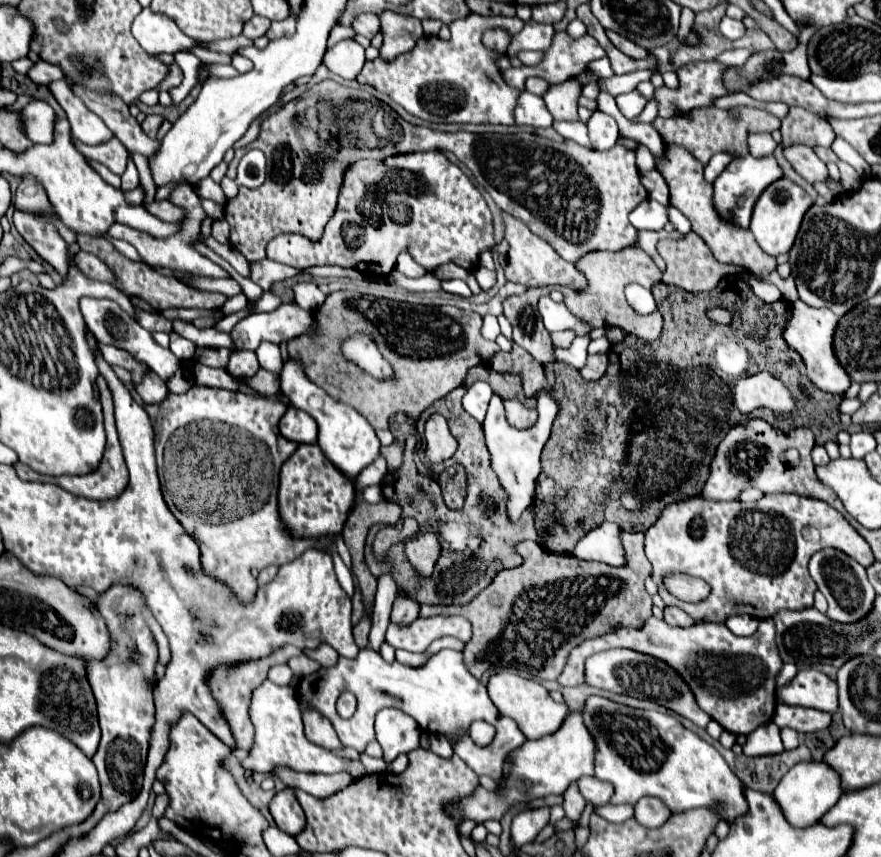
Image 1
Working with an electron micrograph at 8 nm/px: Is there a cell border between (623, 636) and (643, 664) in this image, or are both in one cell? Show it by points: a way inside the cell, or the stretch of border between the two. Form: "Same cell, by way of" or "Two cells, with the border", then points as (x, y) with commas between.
Two cells, with the border (601, 652), (615, 648), (631, 649), (644, 655), (650, 655), (654, 659), (659, 659), (671, 667)

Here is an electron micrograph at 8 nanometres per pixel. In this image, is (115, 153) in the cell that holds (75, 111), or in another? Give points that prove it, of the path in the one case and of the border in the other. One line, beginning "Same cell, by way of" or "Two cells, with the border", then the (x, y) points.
Two cells, with the border (73, 138), (78, 138), (80, 141), (82, 141), (82, 143), (86, 143), (86, 145), (100, 145), (100, 143), (108, 142), (113, 136)

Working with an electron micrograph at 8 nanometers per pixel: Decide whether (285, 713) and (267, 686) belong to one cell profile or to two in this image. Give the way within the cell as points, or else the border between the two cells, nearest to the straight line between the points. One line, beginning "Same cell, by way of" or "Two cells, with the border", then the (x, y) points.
Same cell, by way of (269, 704)

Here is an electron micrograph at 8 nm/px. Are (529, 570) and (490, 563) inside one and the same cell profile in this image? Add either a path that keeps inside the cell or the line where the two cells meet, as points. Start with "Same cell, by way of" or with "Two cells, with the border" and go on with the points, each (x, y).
Two cells, with the border (473, 599), (494, 580), (494, 577), (499, 572), (522, 565), (523, 557), (515, 550), (518, 543), (530, 540), (542, 544)

